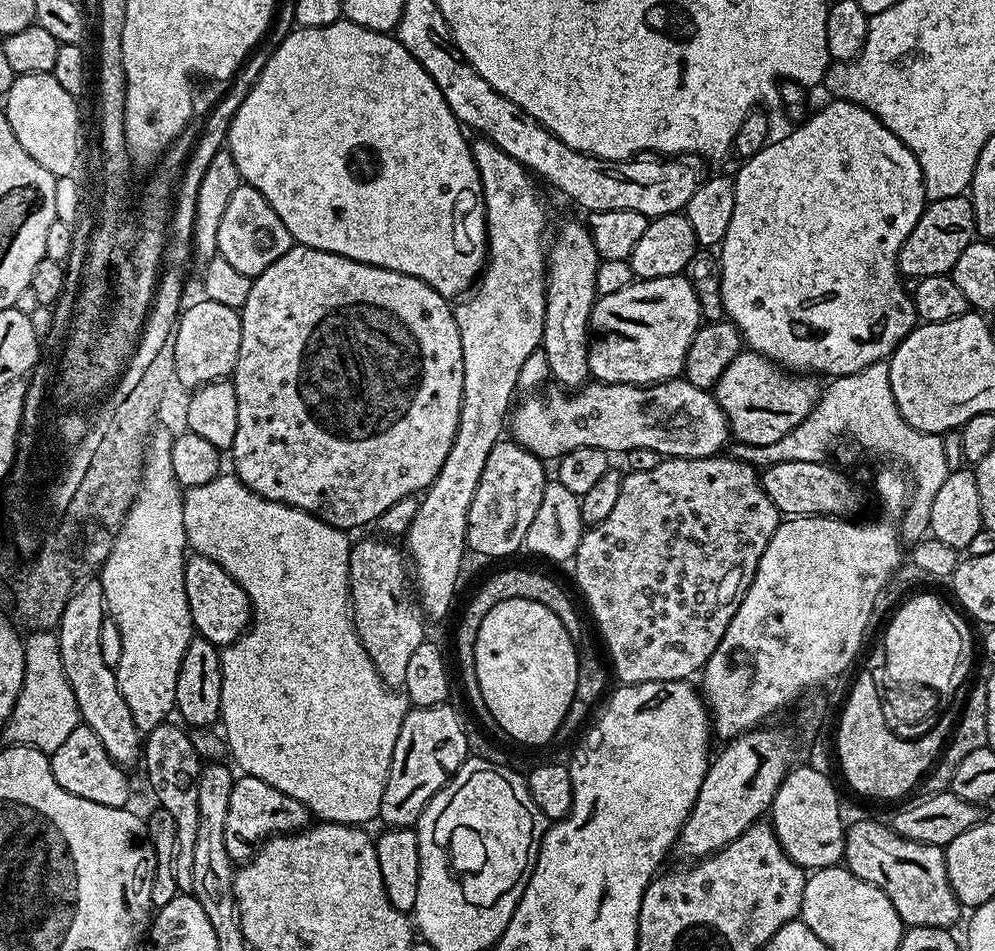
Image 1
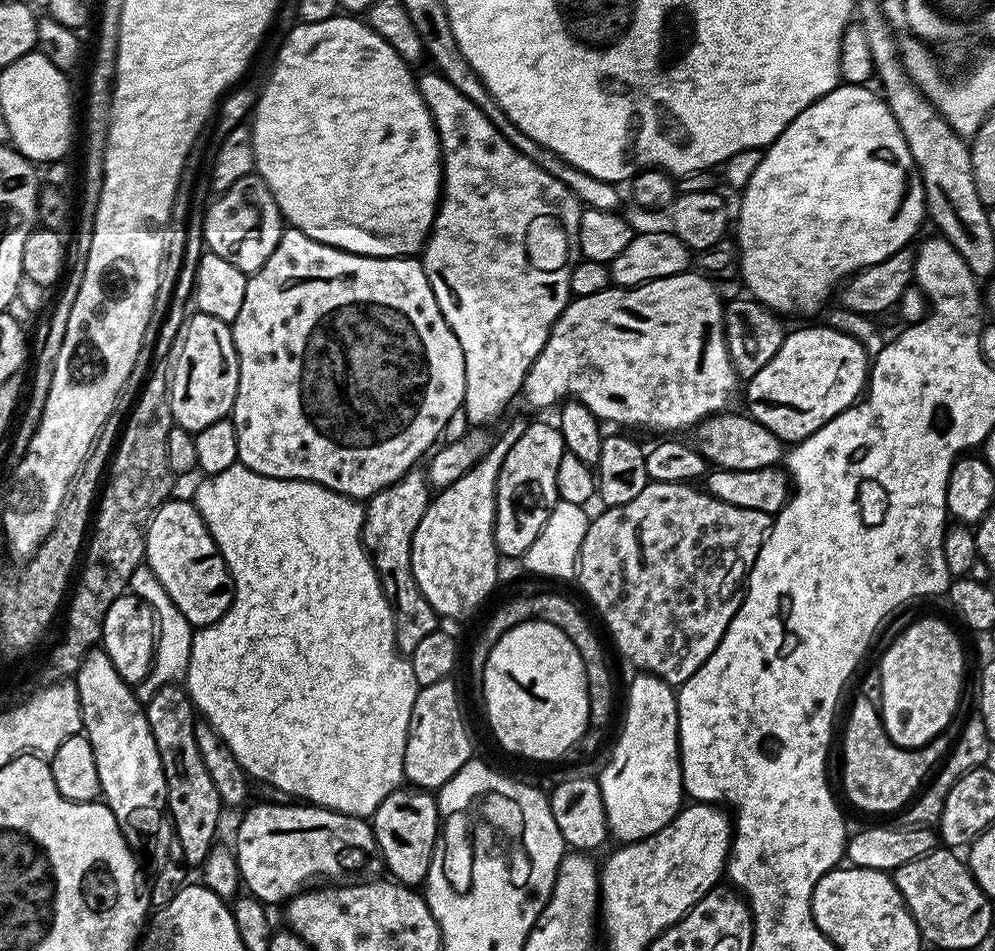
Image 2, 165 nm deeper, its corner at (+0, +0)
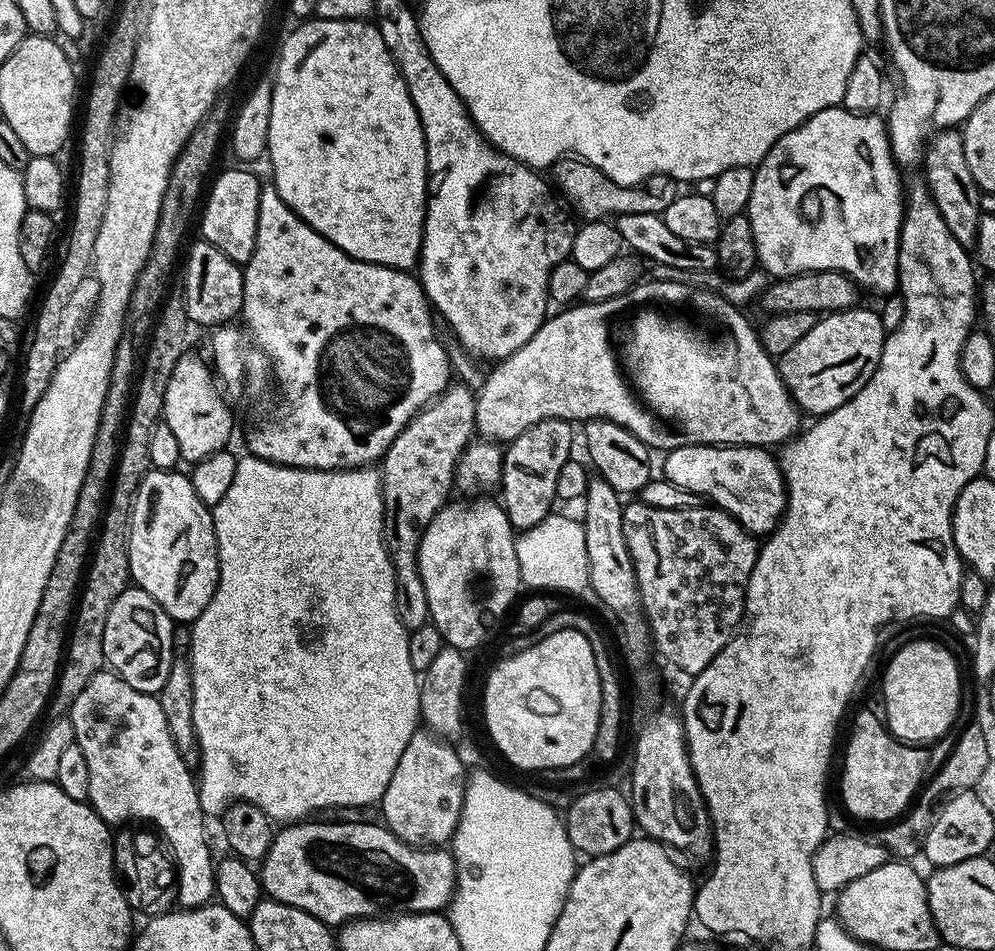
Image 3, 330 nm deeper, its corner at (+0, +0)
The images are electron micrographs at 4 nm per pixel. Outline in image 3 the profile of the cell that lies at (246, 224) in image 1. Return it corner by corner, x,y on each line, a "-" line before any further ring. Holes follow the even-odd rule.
236,167
240,168
228,168
216,181
211,181
203,201
204,217
200,220
200,228
204,231
201,232
203,239
218,246
218,250
222,250
222,254
230,257
235,264
243,266
254,254
258,234
258,198
262,181
254,173
247,172
244,169
247,167

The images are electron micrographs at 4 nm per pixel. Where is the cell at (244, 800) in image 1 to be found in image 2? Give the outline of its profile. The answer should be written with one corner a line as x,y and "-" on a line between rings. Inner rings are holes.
263,802
254,804
247,809
248,813
245,811
240,817
234,855
243,887
261,904
283,905
297,892
305,891
306,886
315,881
312,880
315,876
320,882
363,882
381,875
384,860
380,856
380,847
367,819
332,812
328,808
317,808
316,805
307,802
293,802
288,805

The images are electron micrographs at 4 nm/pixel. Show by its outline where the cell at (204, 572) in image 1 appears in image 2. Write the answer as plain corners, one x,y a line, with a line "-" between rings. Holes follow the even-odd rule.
191,499
164,501
144,533
144,558
147,567
162,582
162,590
170,594
170,602
182,610
197,629
218,622
232,604
232,575
226,562

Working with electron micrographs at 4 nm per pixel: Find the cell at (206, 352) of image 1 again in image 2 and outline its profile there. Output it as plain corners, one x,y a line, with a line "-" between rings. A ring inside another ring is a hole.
191,313
185,323
175,360
176,365
170,368
168,393
173,421
188,433
195,434
206,430
206,426
214,426
214,422
229,419
238,394
240,373
231,323
210,318
210,314

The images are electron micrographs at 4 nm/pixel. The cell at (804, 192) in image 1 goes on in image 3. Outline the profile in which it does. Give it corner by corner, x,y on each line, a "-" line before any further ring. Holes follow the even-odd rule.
842,106
827,108
818,114
814,114
806,122
802,122
794,130
790,130
790,134
786,134
782,138
778,138
778,142
774,142
774,146
760,160
760,163
754,168
754,190
750,190
750,202
746,215
750,218
750,226
754,226
754,242
758,242
758,258
760,259
759,267
765,268
772,275
772,278
783,278
786,276
800,276
803,272
821,272
822,270
834,270
835,272
844,272
852,280
861,286
876,288
892,288
895,289
900,282
900,271
898,270
898,250
900,249
900,224
904,221
904,206
906,203
905,185
900,185
901,169
898,167
896,160
892,156
892,143
888,140
888,125
879,115
876,114
857,114
855,112
847,112

